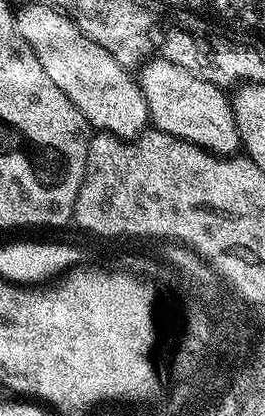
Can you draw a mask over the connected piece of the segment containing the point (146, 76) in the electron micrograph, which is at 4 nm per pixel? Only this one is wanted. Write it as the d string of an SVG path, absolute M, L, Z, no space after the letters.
M158 56L146 60L139 72L141 93L147 99L150 122L156 128L172 137L194 141L196 145L202 145L218 155L233 155L238 152L241 136L230 98L222 86L207 79L199 79L199 75L187 71L187 67L179 67Z

